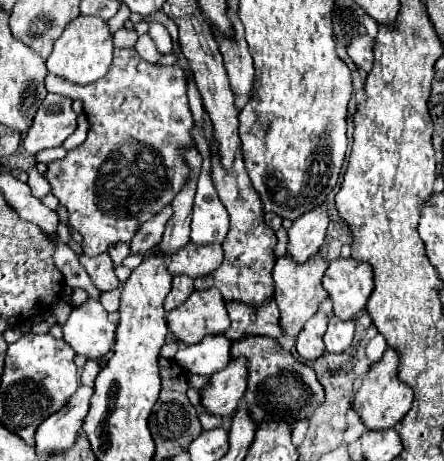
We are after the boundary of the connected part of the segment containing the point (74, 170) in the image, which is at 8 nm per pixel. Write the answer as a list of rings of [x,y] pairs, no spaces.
[[[115,48],[113,56],[113,66],[107,76],[85,88],[69,84],[55,74],[47,74],[45,78],[49,92],[63,94],[71,100],[79,98],[89,120],[87,140],[67,152],[63,160],[51,162],[45,174],[53,196],[69,210],[69,224],[83,236],[83,250],[87,256],[99,256],[107,252],[111,244],[129,242],[143,222],[171,204],[181,184],[185,184],[185,176],[189,176],[189,166],[181,160],[181,148],[191,148],[195,144],[191,136],[195,122],[187,100],[185,72],[179,66],[151,64],[139,58],[135,48]]]

